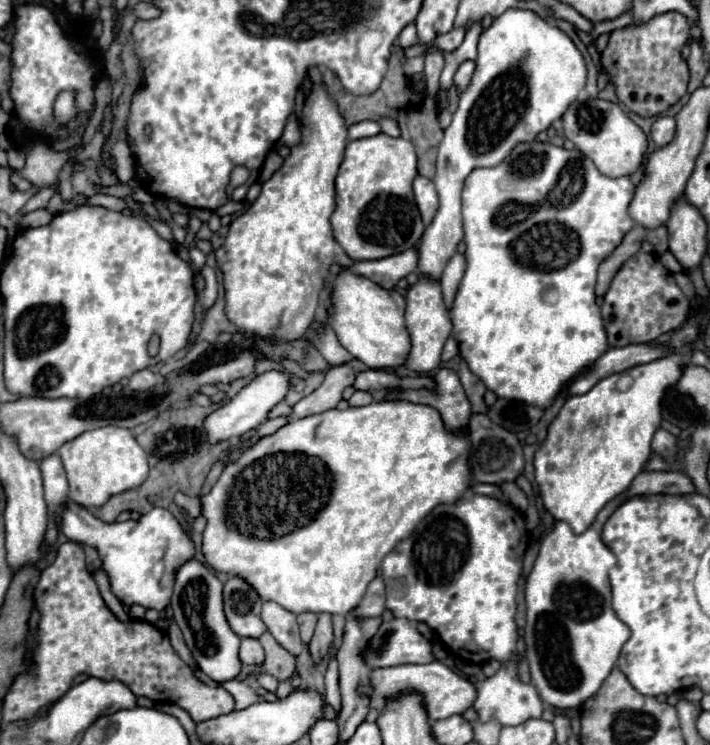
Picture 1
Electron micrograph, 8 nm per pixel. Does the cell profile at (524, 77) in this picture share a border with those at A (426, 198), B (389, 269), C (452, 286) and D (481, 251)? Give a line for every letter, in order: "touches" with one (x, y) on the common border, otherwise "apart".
A: touches (438, 202)
B: touches (418, 260)
C: touches (446, 264)
D: touches (472, 171)

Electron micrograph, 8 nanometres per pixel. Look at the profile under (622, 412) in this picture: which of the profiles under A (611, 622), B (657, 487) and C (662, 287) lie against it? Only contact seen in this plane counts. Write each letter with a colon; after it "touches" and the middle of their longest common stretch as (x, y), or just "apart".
A: touches (593, 521)
B: touches (634, 478)
C: touches (684, 324)

